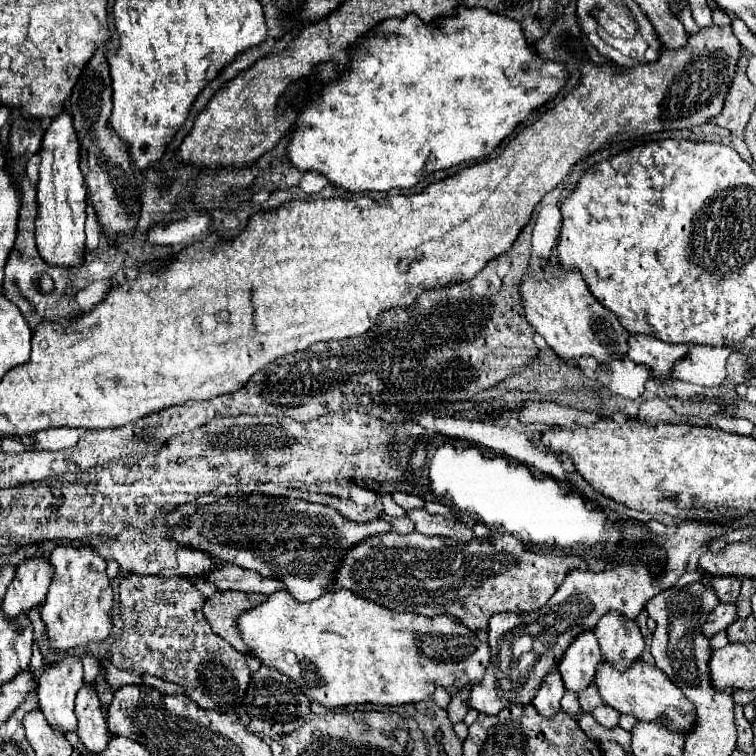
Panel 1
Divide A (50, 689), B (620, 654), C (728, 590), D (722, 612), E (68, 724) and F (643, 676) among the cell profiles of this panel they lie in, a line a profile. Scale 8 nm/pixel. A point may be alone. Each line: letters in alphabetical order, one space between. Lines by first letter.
A E
B
C
D
F

